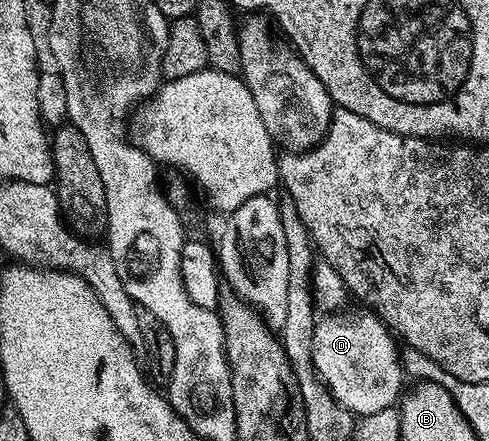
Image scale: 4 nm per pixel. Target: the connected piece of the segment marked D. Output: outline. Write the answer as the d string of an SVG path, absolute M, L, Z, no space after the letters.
M368 315L362 320L322 319L313 332L313 369L329 395L357 418L393 408L403 392L398 341L381 319Z

